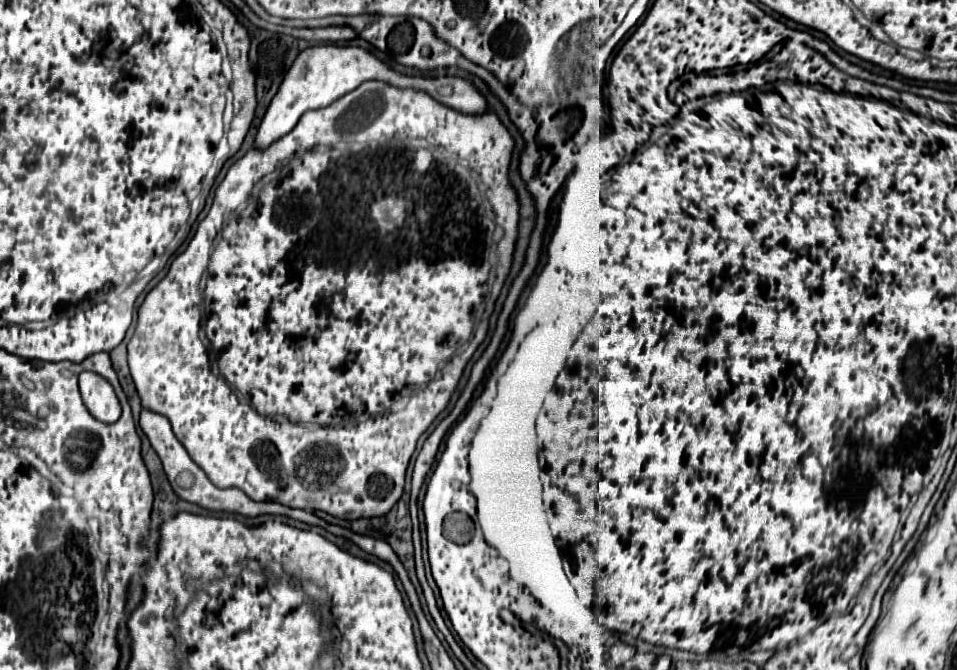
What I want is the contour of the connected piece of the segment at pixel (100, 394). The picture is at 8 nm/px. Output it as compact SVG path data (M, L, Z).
M83 372L79 376L79 390L83 404L87 406L89 414L105 424L113 424L121 416L121 406L115 396L113 386L95 372Z

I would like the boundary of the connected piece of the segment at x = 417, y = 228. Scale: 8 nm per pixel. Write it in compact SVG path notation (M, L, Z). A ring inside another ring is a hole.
M365 82L365 84L361 84L357 90L345 94L345 98L339 98L337 102L333 102L333 106L327 106L325 110L313 110L313 114L305 114L305 118L301 118L301 122L297 124L297 130L293 130L293 134L289 134L289 138L281 138L281 142L275 142L269 150L251 150L251 152L247 152L241 160L237 160L237 162L229 168L227 176L225 176L223 182L217 186L217 190L215 190L215 198L213 198L213 206L211 206L209 214L205 216L203 224L199 224L197 234L195 234L193 240L189 242L187 250L185 250L183 254L179 254L179 256L173 260L173 264L171 264L167 276L165 276L165 278L163 278L163 280L161 280L161 282L147 294L147 296L145 296L145 300L143 300L143 304L141 304L141 308L139 308L139 322L137 322L135 334L133 334L131 342L129 342L129 368L131 368L133 382L135 382L135 386L137 386L137 392L139 392L139 396L141 396L143 408L149 408L149 410L159 412L159 414L163 414L163 416L169 418L169 422L171 422L171 426L173 426L173 430L175 430L177 440L185 446L185 450L189 452L189 456L193 458L193 462L195 462L199 468L203 468L203 472L205 472L205 474L211 478L211 482L217 484L219 488L231 488L231 486L233 486L233 488L241 488L241 490L243 490L249 498L253 498L253 500L277 500L277 502L281 502L281 504L285 504L285 506L291 506L291 508L323 510L323 512L327 512L327 514L333 514L333 516L339 516L339 518L347 518L347 520L363 518L363 516L365 516L365 518L371 518L371 516L383 516L383 514L387 514L387 512L393 508L393 504L395 504L395 502L401 498L401 494L403 494L405 470L407 470L409 458L411 458L411 454L413 454L413 450L415 450L415 444L417 444L419 436L429 428L429 424L437 418L437 414L439 414L441 410L445 410L445 406L447 406L447 402L449 402L449 398L451 398L451 394L453 394L453 390L455 390L455 386L457 386L457 382L459 382L459 378L461 378L461 372L463 372L465 364L469 362L469 358L473 356L475 350L477 350L479 345L484 341L488 332L489 318L494 310L496 300L500 295L503 284L510 272L515 249L515 238L517 238L517 222L519 222L517 194L515 194L515 190L511 188L509 178L507 178L509 160L511 160L511 150L513 150L513 138L511 138L511 134L507 132L507 128L499 122L499 118L497 118L493 112L487 112L487 114L481 114L481 116L473 118L473 116L467 116L467 114L457 114L455 110L451 110L451 108L447 108L447 106L435 102L435 100L433 100L429 94L425 94L425 92L419 92L419 90L397 90L397 88L393 88L393 86L385 86L385 82ZM321 144L323 144L323 146L329 146L329 150L327 150L327 152L317 152L317 146L321 146ZM454 158L467 160L467 162L471 164L471 168L481 176L481 182L487 186L487 200L491 202L491 206L487 204L485 196L479 192L479 186L477 186L477 174L473 174L473 170L469 170L469 168L465 168L465 166L459 166L457 162L454 162ZM281 162L285 162L285 168L287 168L287 166L289 166L289 168L297 166L297 170L301 170L301 174L305 174L305 176L299 176L299 178L297 178L297 176L295 176L295 178L285 178L285 182L281 182L279 188L277 188L275 184L273 184L273 186L265 186L265 190L261 190L261 194L259 194L259 202L255 202L255 204L251 202L251 204L249 204L249 198L251 198L251 192L253 192L255 184L257 184L265 174L273 172ZM307 182L309 182L309 184L311 184L311 182L317 182L317 194L321 194L321 206L325 206L325 210L329 210L329 230L327 230L327 232L319 232L319 200L315 198L315 190L313 190L313 196L303 196L303 194L311 194L311 186L305 186ZM379 182L385 186L385 194L373 194L373 188L375 188ZM491 208L493 208L493 212L495 212L495 222L497 222L497 224L503 228L503 232L505 232L505 236L503 236L502 240L497 244L499 262L495 267L496 278L492 285L493 289L491 289L490 294L485 300L485 310L473 339L469 342L469 346L467 346L463 352L455 354L457 346L459 346L461 342L467 342L467 340L471 338L471 334L473 334L473 326L475 326L475 322L473 322L473 310L475 310L477 304L483 302L483 298L485 298L485 294L487 294L486 283L489 278L491 266L489 262L486 261L486 269L485 272L483 272L482 265L485 262L483 254L481 254L479 250L476 250L473 243L479 242L479 246L481 246L481 244L487 244L487 242L489 242L489 238L491 238L491 234L493 234L493 220L489 220L489 216L485 216L485 214L491 214L491 212L489 212ZM221 230L223 230L223 238L221 238L221 242L217 244L217 250L213 250L213 258L211 258L211 248L213 248L215 236L217 236ZM467 238L479 238L479 240L469 240L469 248L472 246L472 254L471 252L468 254L466 252L468 247ZM207 266L209 266L209 276L207 276L207 278L209 278L209 284L207 284L207 288L205 288L205 312L203 312L203 322L205 322L206 337L208 340L211 340L211 354L213 354L213 360L219 364L219 370L221 370L221 376L223 376L223 378L217 376L217 374L213 374L213 370L211 370L211 366L213 366L213 364L211 364L211 358L209 358L207 348L205 348L205 344L203 344L203 340L201 340L200 330L202 324L202 312L200 306L203 304L204 296L203 290L199 288L199 282L201 282L201 274L207 270ZM405 386L411 388L411 390L415 390L415 394L409 398L409 402L407 402L407 406L405 406L403 410L389 412L389 406L393 404L393 396L395 396L401 388L405 388ZM235 390L237 390L237 392L247 392L255 408L249 406L249 404L239 402Z

